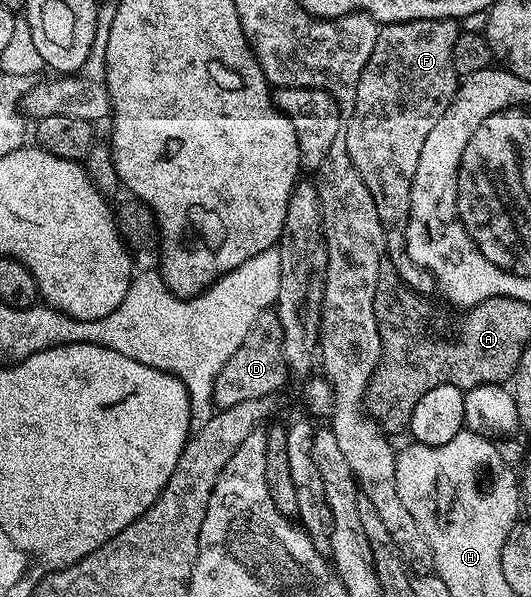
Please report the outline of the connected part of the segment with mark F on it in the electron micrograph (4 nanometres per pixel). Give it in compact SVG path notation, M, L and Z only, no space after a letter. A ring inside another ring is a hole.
M449 17L384 24L377 43L373 43L373 55L369 55L365 71L361 71L357 99L345 117L345 155L361 175L361 183L369 187L377 219L381 219L383 233L389 239L406 238L413 175L417 175L421 147L425 147L429 131L437 127L437 119L445 115L459 88L461 76L453 63L459 25L458 20Z

